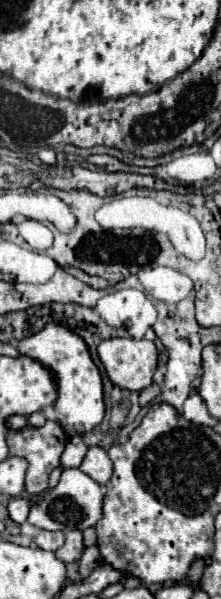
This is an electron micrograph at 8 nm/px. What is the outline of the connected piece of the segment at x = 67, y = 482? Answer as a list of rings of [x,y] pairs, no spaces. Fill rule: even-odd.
[[[64,469],[60,483],[52,491],[48,491],[38,505],[32,505],[28,521],[38,529],[66,533],[70,529],[84,531],[86,527],[96,525],[100,515],[102,515],[102,487],[80,469],[76,469],[76,471]],[[72,473],[76,473],[76,479],[72,477]]]

